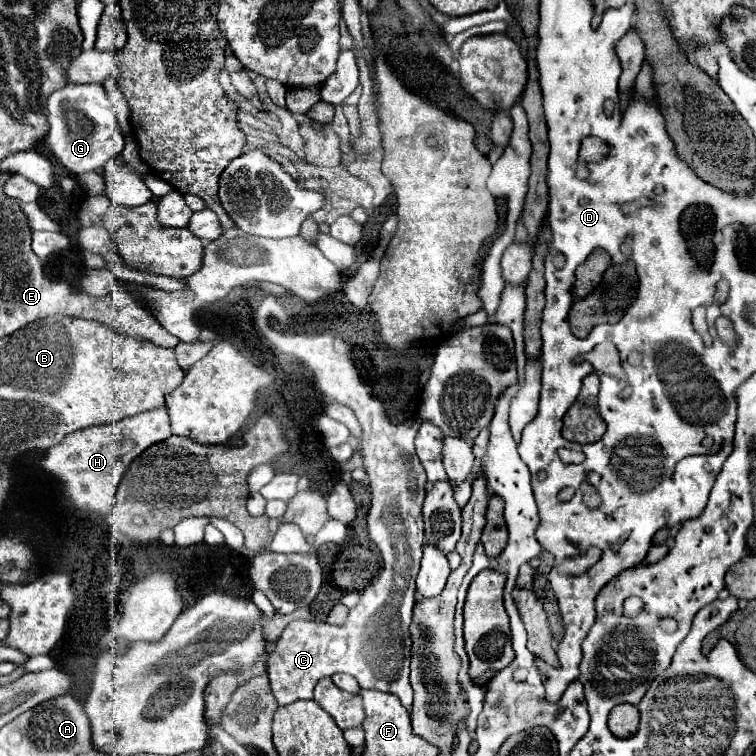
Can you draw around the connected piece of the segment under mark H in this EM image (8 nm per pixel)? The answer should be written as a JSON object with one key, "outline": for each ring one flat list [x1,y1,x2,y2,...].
{"outline":[[162,405,158,409,140,413,136,417,120,419,110,425,102,427,98,425,92,429,84,429,80,433,70,433,60,445,54,445,52,449,46,451,40,465,62,481,64,495,68,503,72,503,72,507,108,515,114,507,116,487,126,467,132,463,132,459,138,457,152,443,164,441,170,435,172,427,170,427,168,407]]}

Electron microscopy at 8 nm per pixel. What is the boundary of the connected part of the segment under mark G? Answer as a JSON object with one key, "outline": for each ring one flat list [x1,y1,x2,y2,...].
{"outline":[[68,83,48,97,48,113,48,147,70,173,82,175,88,171,98,171,108,159,120,157,124,149,124,137,118,127,112,103,106,97,104,85]]}

